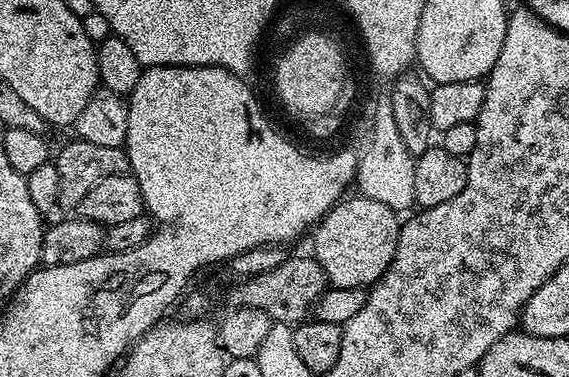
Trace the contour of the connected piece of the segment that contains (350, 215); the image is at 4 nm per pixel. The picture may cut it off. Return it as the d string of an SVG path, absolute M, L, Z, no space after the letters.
M362 196L344 197L336 202L314 227L315 250L313 257L321 264L328 283L334 289L370 288L391 266L397 252L401 218L398 213L377 200Z

